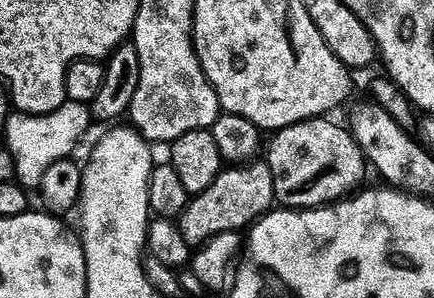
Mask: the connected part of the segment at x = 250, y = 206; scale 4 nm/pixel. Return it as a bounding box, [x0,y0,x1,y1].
[178,159,277,247]

